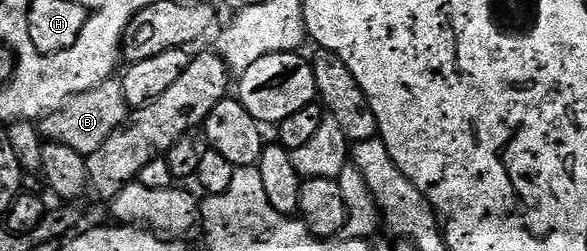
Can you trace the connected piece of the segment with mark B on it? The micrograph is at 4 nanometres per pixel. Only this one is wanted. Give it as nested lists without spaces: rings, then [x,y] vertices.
[[[118,80],[102,82],[83,94],[72,96],[66,105],[47,114],[40,122],[40,133],[46,142],[73,148],[77,154],[90,155],[116,132],[128,117],[128,107],[122,95],[122,83]]]

